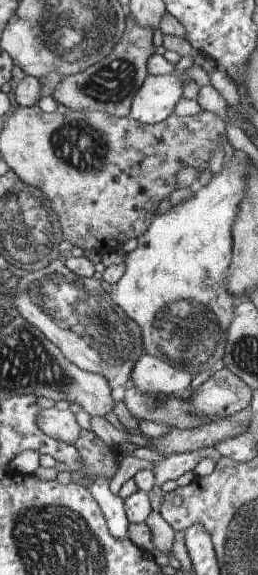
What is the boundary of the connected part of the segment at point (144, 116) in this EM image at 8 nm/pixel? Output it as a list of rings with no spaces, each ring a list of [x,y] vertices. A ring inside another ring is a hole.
[[[192,56],[182,57],[174,66],[175,69],[170,74],[156,76],[148,75],[139,92],[136,93],[135,99],[132,101],[130,115],[137,121],[145,124],[156,124],[167,119],[174,112],[177,101],[182,96],[184,83],[182,82],[182,74],[194,64]]]

